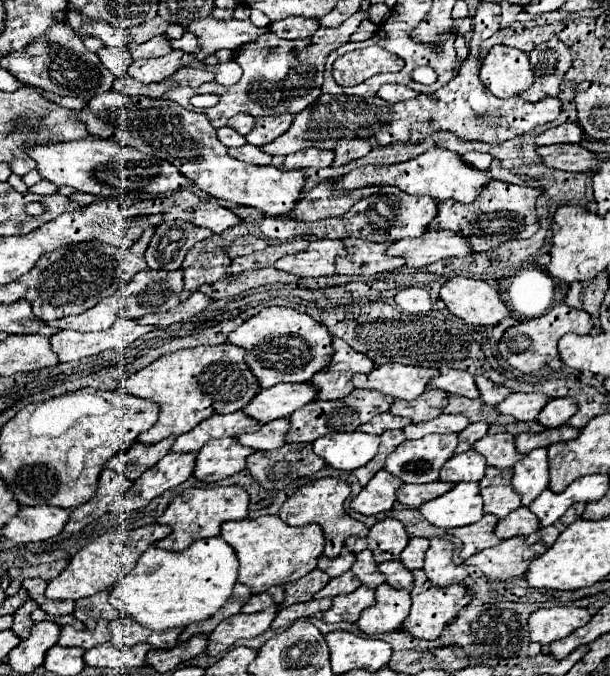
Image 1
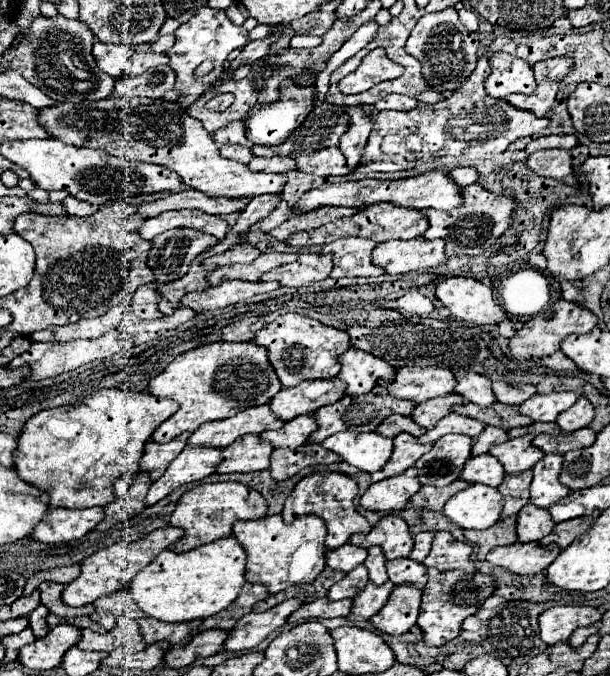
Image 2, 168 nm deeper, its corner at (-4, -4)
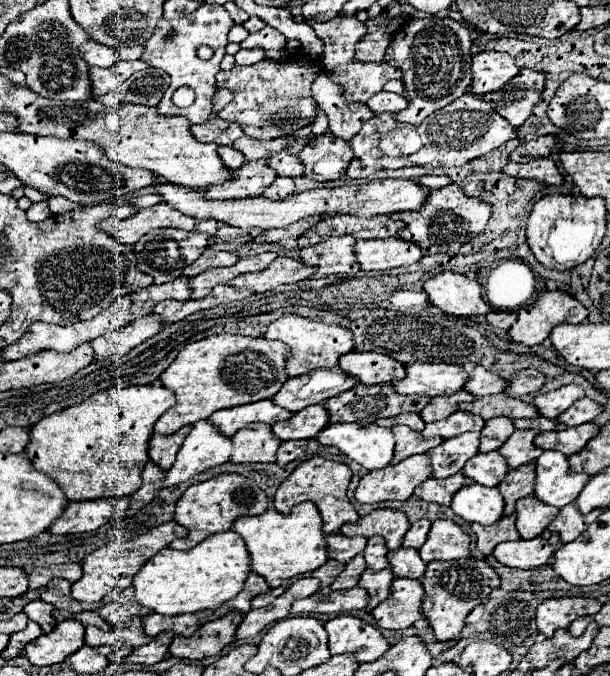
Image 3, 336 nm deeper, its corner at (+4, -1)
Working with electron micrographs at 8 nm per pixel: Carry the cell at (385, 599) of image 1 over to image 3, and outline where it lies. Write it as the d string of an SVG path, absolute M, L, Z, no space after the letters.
M394 579L390 595L372 611L374 621L382 629L406 629L422 617L420 603L424 597L418 579Z

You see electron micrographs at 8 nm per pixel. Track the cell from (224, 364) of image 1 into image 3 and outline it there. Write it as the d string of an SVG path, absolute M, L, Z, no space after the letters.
M228 333L184 345L158 379L166 389L174 391L176 405L154 423L154 433L172 435L184 425L194 425L202 419L208 419L214 411L254 403L260 399L272 399L288 379L284 371L286 353L288 347L280 341Z

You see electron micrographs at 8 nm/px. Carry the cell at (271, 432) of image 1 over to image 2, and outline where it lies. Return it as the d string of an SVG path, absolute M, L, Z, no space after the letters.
M302 414L302 416L296 416L294 420L286 422L284 428L280 428L276 432L262 432L260 436L264 440L270 440L276 448L300 448L302 444L308 442L308 438L314 430L318 430L314 414Z

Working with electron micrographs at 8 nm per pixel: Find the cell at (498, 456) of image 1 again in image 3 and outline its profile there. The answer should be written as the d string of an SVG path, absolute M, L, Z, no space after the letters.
M524 429L524 431L514 431L508 441L498 449L498 453L506 459L510 469L516 469L524 463L536 461L542 455L542 449L534 445L536 431L534 429Z

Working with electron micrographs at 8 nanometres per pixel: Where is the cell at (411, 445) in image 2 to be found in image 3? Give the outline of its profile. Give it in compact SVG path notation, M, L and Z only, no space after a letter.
M396 425L392 427L392 433L396 437L396 449L394 449L394 457L390 463L400 463L402 459L410 457L410 455L418 455L418 453L426 453L432 447L440 445L444 439L442 437L434 437L434 439L424 439L418 431L412 431L406 425Z

